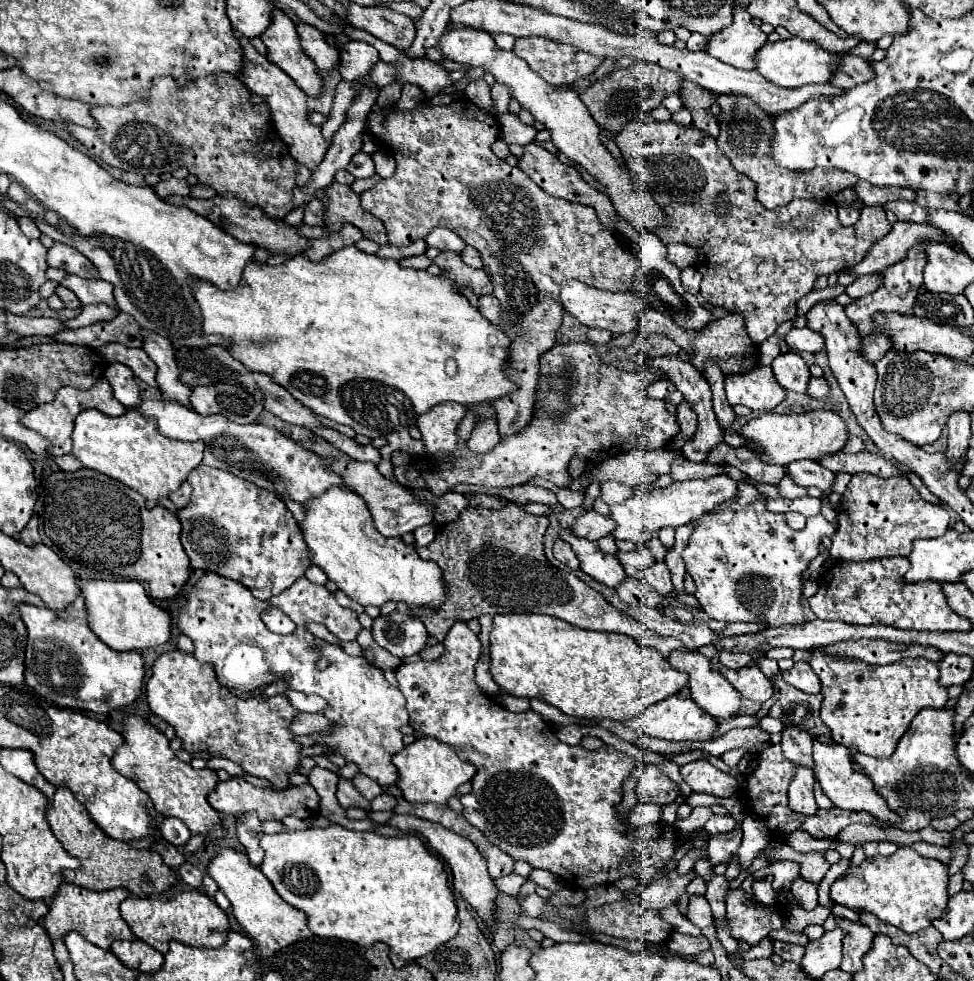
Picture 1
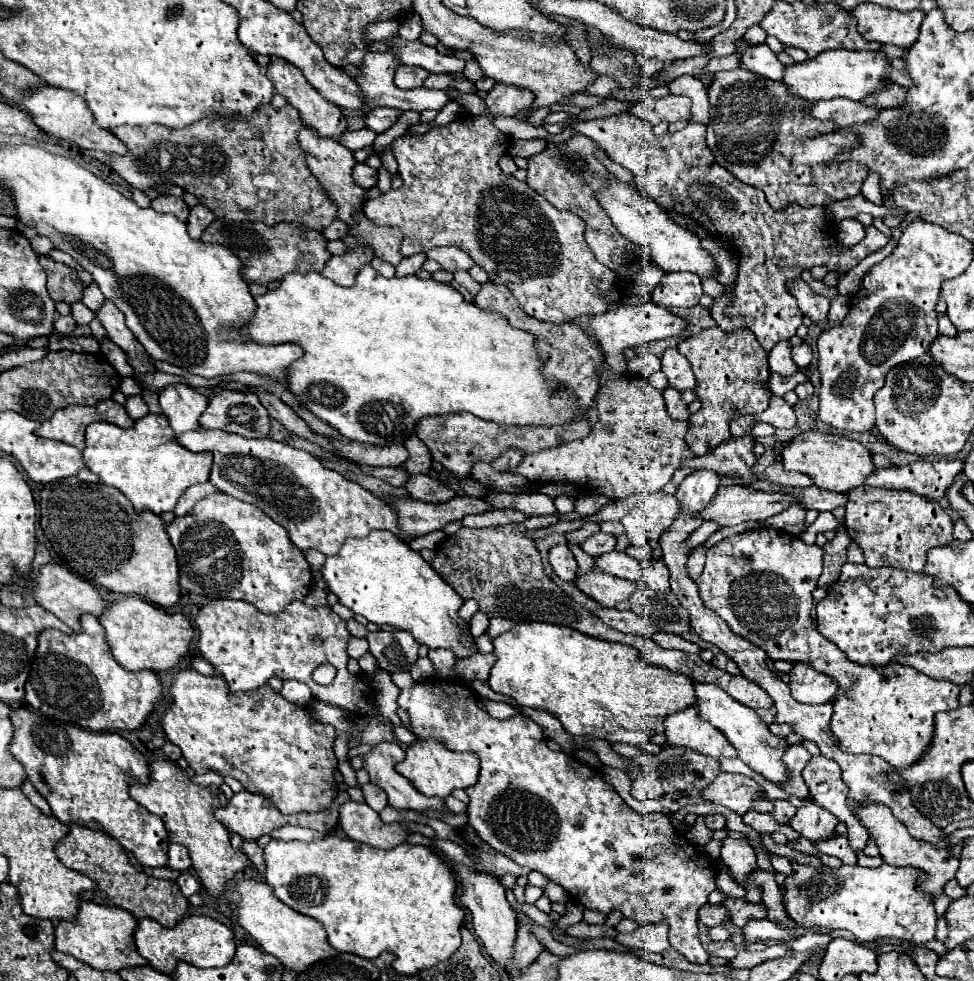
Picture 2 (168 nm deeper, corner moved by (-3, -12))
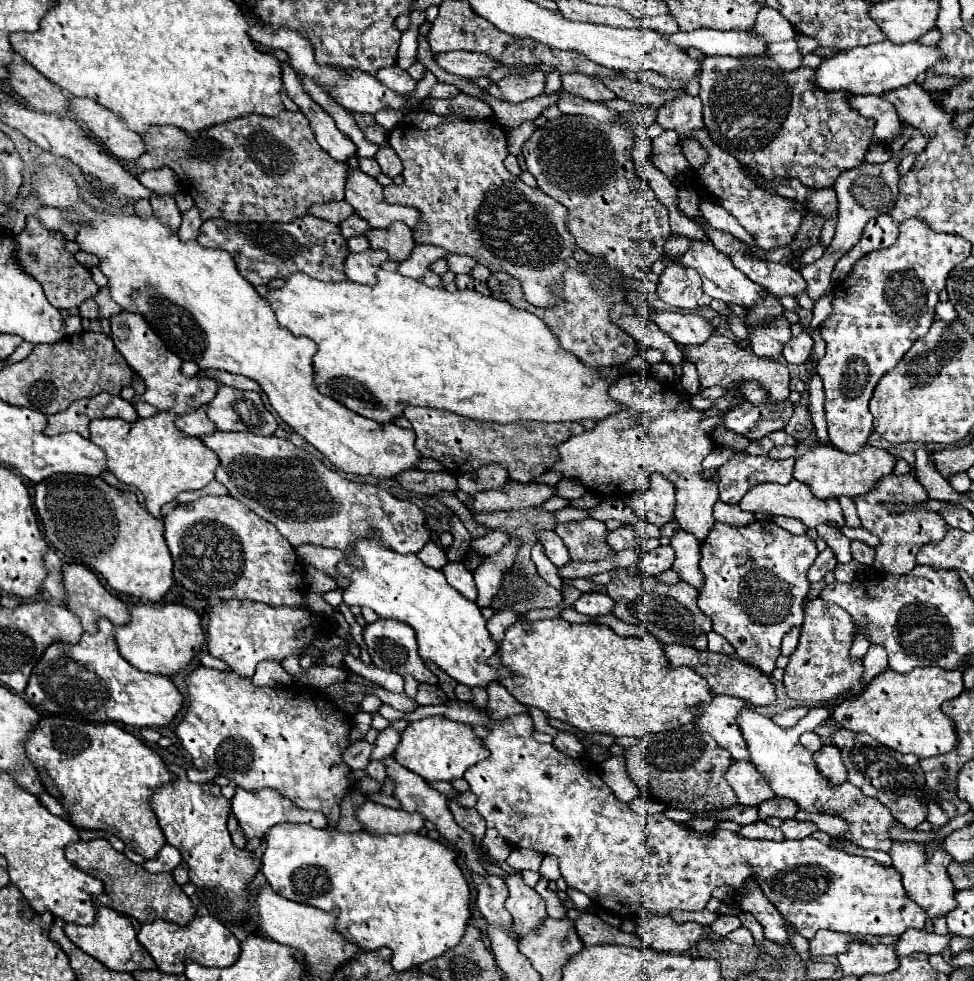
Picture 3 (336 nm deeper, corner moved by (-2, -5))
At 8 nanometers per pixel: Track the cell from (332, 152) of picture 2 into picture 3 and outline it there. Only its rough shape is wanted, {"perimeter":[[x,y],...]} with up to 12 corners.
{"perimeter":[[359,169],[347,175],[345,201],[373,227],[401,221],[417,229],[421,213],[389,205],[383,187]]}

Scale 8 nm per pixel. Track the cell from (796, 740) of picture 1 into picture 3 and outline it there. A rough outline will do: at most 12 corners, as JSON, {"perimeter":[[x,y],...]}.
{"perimeter":[[823,745],[815,753],[821,775],[839,785],[847,779],[841,751]]}

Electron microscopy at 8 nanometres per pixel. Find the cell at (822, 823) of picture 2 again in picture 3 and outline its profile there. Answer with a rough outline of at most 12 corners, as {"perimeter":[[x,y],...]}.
{"perimeter":[[785,819],[785,839],[805,839],[817,831],[809,821]]}

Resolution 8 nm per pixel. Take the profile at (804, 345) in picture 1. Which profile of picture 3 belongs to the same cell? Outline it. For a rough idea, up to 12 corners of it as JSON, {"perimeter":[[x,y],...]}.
{"perimeter":[[805,331],[785,343],[787,363],[801,365],[809,359],[813,339]]}

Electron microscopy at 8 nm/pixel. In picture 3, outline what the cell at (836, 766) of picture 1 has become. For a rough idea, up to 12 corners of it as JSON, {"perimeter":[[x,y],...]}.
{"perimeter":[[895,841],[889,855],[909,899],[929,917],[957,907],[937,849]]}

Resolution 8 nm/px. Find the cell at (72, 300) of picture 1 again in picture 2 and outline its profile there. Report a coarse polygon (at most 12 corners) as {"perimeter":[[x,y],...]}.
{"perimeter":[[78,300],[72,304],[76,324],[88,324],[94,312]]}

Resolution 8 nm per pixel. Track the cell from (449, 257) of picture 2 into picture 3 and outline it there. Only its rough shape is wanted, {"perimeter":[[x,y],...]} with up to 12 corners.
{"perimeter":[[449,255],[449,269],[457,275],[471,273],[473,257]]}

